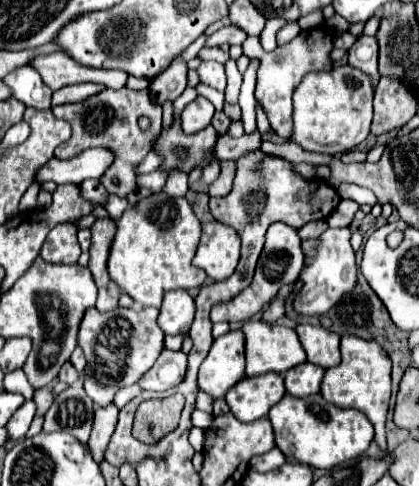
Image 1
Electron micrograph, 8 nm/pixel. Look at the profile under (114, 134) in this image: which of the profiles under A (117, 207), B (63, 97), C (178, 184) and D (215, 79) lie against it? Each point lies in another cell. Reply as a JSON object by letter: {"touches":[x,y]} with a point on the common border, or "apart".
{"A":{"touches":[117,194]},"B":{"touches":[79,101]},"C":"apart","D":"apart"}

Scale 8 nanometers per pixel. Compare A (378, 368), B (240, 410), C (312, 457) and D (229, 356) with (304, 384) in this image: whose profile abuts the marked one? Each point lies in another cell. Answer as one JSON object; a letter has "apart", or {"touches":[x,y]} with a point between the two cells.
{"A":{"touches":[321,381]},"B":{"touches":[283,383]},"C":{"touches":[301,397]},"D":"apart"}

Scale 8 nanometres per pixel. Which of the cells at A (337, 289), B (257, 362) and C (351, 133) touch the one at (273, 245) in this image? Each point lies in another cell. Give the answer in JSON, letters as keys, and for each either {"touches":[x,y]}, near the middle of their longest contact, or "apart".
{"A":{"touches":[302,268]},"B":{"touches":[250,318]},"C":"apart"}

